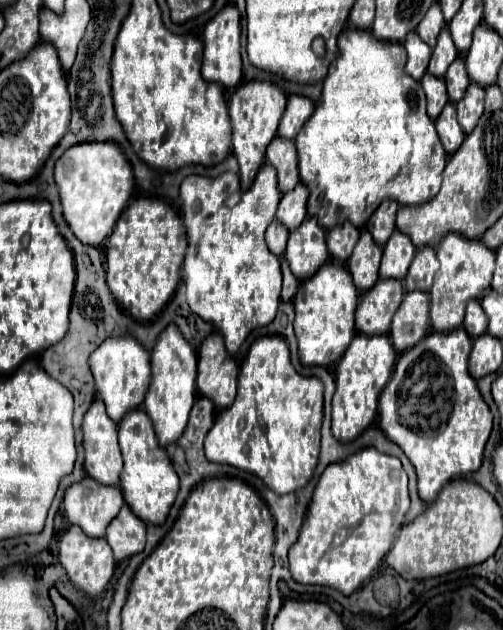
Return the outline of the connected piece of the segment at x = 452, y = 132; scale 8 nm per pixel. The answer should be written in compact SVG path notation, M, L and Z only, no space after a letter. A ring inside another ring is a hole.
M448 102L446 108L440 112L440 116L436 118L436 130L438 130L438 136L444 144L444 150L448 154L452 154L464 140L464 132L456 120L456 106L454 102Z

